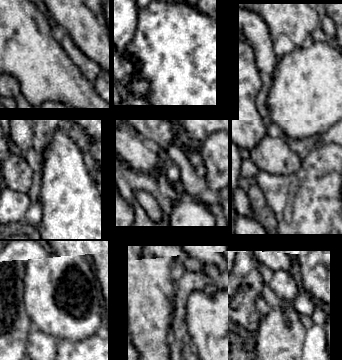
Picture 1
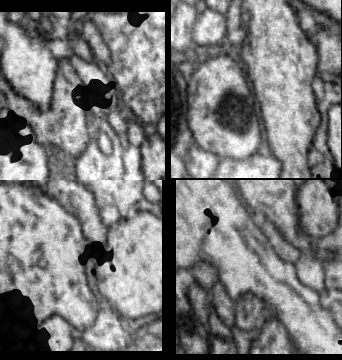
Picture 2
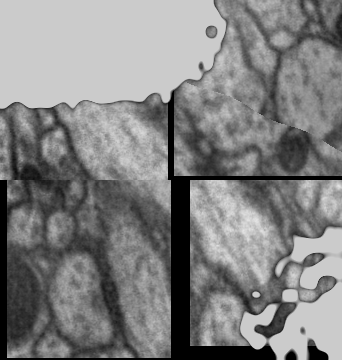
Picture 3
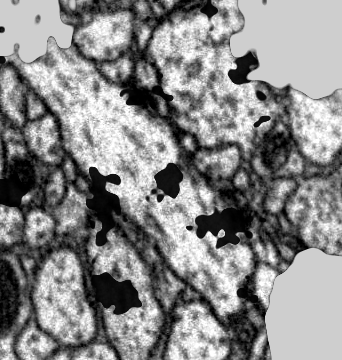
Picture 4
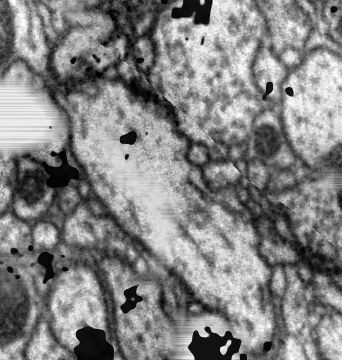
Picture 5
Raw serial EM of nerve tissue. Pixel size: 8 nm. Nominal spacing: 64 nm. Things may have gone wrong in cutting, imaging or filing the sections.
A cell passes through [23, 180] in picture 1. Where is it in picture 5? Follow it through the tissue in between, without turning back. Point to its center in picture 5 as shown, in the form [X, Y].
[69, 198]

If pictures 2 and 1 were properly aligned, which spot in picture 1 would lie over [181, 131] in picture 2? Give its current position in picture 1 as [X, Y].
[22, 314]

